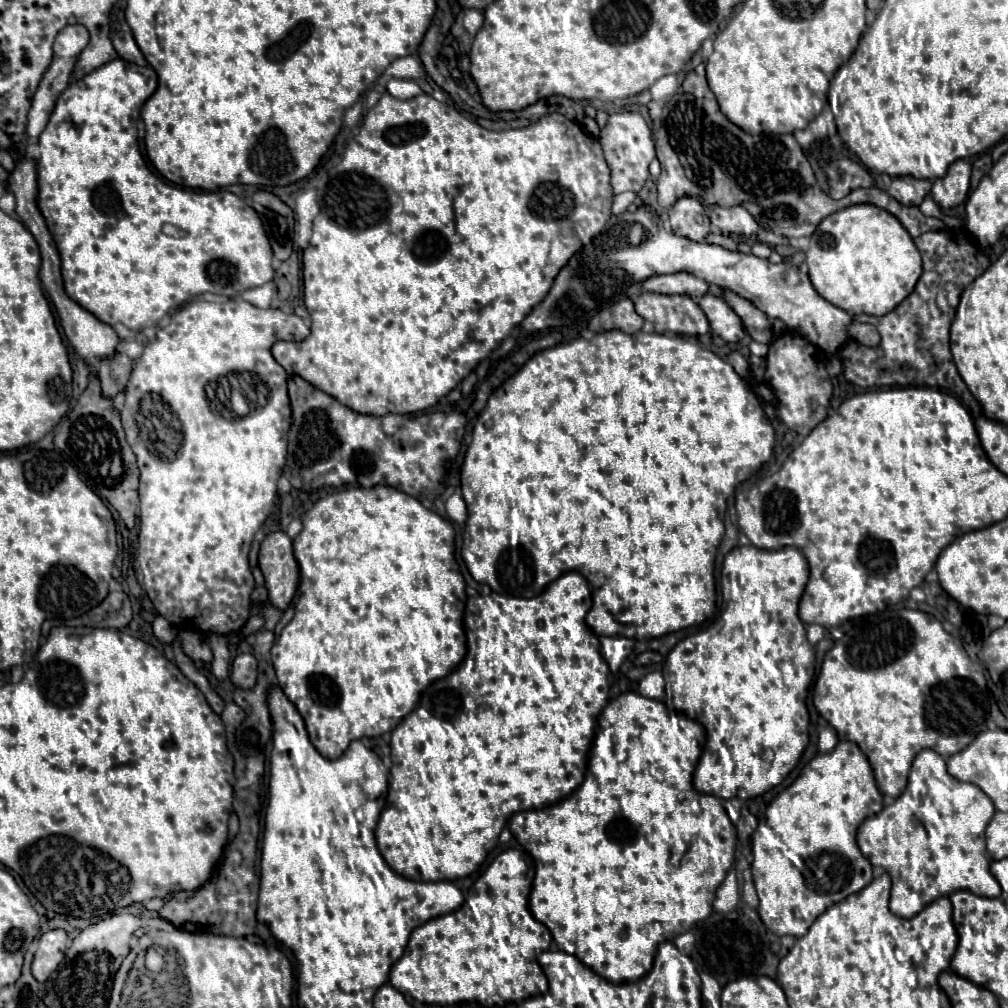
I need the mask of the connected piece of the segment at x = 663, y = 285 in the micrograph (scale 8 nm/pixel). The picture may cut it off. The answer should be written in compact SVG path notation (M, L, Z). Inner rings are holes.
M686 272L652 276L642 282L642 288L646 292L656 292L656 294L684 294L690 296L692 300L700 300L708 292L708 284L704 280Z

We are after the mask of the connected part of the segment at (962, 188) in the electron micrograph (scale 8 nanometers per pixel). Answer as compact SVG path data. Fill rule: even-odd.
M956 160L950 164L948 174L938 178L932 186L932 198L940 208L954 208L962 204L970 190L970 164L966 160Z

